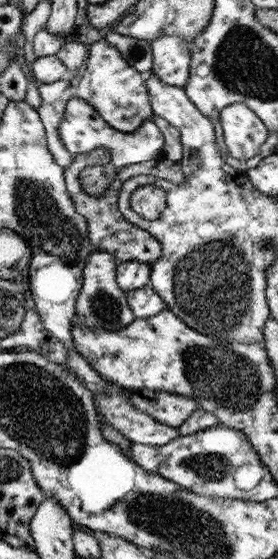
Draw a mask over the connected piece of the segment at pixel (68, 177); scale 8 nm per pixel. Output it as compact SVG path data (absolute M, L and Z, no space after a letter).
M98 149L92 152L75 154L75 162L65 173L65 183L68 185L69 194L73 198L74 206L85 218L89 224L89 242L92 244L94 251L108 252L108 254L117 255L120 262L136 261L144 263L153 263L162 256L164 248L161 246L160 240L156 236L150 234L149 231L136 226L125 218L120 211L120 194L124 184L130 178L146 175L156 177L157 179L166 179L176 184L184 184L187 182L185 169L183 169L182 161L168 160L165 156L160 155L153 160L142 162L130 166L124 166L121 170L114 170L115 178L110 186L106 187L104 193L89 195L84 189L84 184L81 182L81 173L87 167L102 165L108 167L111 153L109 150Z

